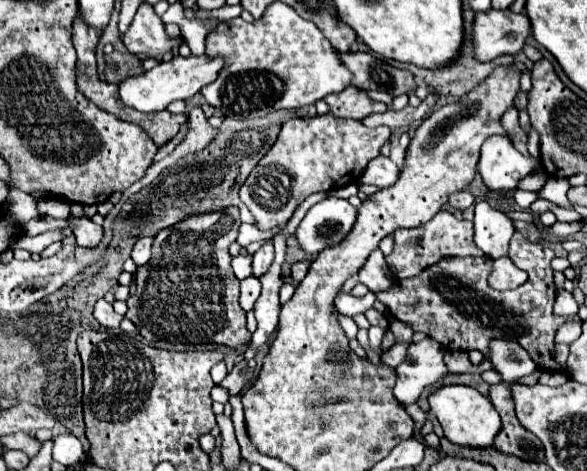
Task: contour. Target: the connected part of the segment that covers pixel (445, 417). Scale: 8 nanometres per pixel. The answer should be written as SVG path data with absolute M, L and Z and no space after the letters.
M444 386L430 394L430 412L438 418L440 426L444 428L444 436L458 444L468 448L492 448L496 434L502 430L500 414L494 410L492 402L482 396L478 390L468 386Z

